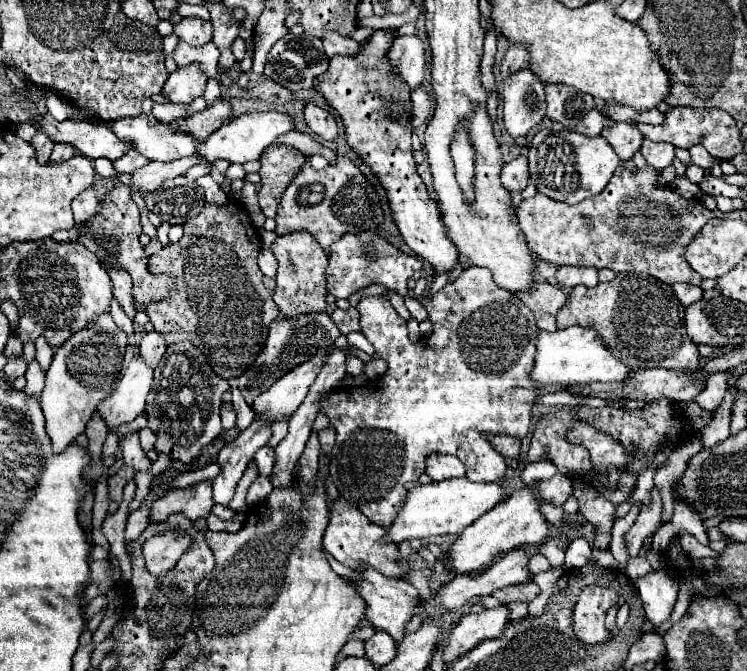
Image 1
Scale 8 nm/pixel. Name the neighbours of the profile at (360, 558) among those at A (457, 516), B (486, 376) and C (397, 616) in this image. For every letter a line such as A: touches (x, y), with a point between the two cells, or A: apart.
A: touches (387, 541)
B: touches (363, 513)
C: touches (381, 573)

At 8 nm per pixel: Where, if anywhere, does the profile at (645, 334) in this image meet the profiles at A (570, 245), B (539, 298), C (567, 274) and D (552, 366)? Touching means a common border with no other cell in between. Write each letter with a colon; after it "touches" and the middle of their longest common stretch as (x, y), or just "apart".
A: touches (645, 274)
B: touches (560, 309)
C: touches (584, 285)
D: touches (601, 340)

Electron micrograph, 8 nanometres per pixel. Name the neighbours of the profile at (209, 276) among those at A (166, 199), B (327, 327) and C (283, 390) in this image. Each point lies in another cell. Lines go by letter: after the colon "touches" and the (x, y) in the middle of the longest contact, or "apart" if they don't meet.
A: touches (196, 215)
B: touches (259, 353)
C: apart

